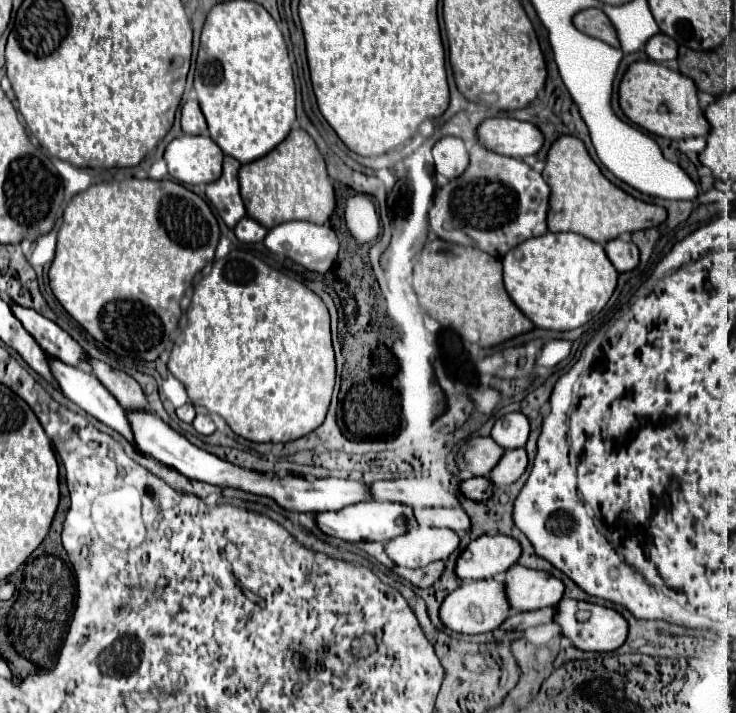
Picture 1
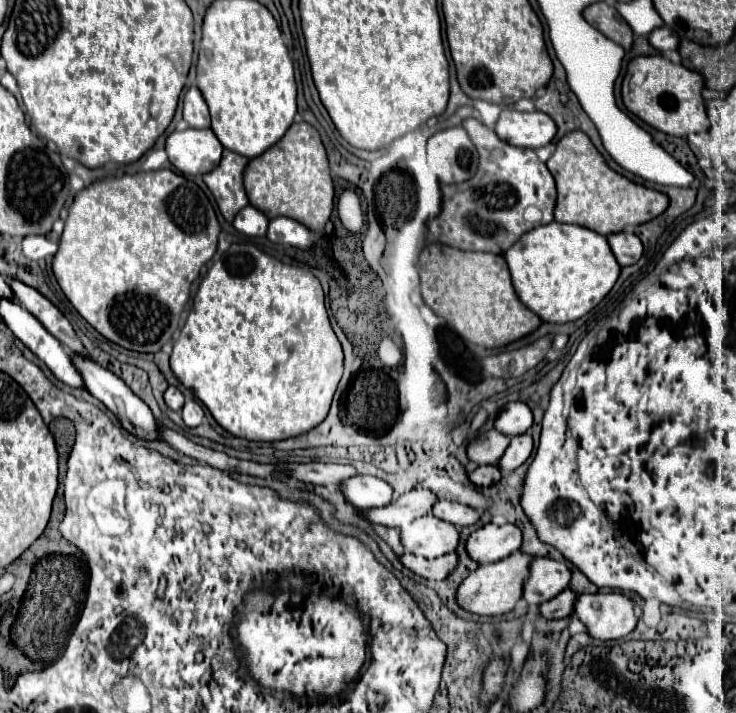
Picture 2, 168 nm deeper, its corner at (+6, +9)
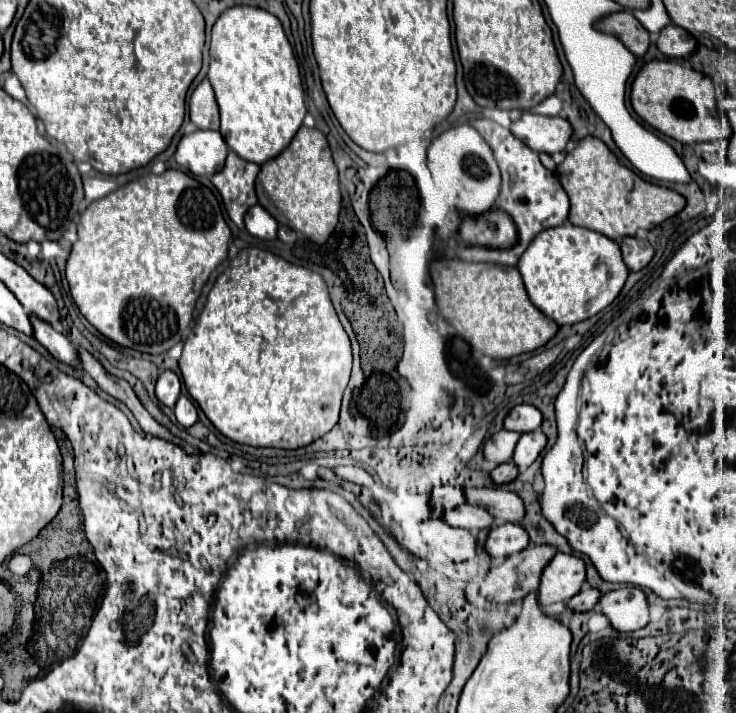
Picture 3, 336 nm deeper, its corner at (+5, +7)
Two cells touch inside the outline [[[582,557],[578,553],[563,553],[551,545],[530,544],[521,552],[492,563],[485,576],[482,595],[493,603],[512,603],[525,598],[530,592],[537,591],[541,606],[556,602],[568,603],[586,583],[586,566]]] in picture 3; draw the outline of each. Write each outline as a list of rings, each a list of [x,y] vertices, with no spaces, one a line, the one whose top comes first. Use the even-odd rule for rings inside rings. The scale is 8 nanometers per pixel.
[[[532,545],[528,548],[507,556],[504,559],[495,560],[488,574],[485,576],[482,595],[493,603],[512,603],[525,598],[530,592],[538,590],[543,570],[551,562],[558,549],[551,545]]]
[[[557,551],[543,570],[539,588],[536,590],[541,606],[556,602],[568,603],[568,600],[582,590],[586,583],[586,566],[582,557],[578,553]]]

